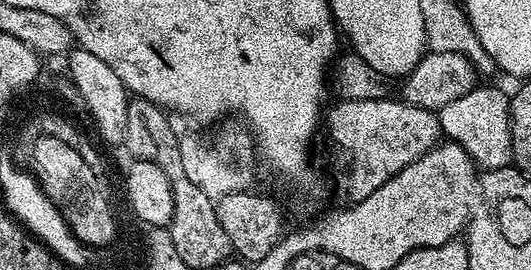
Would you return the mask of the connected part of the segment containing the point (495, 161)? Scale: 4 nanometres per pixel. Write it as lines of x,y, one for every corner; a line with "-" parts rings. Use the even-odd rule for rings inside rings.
476,86
460,99
453,99
438,110
438,121
442,134
463,147
480,170
508,168
512,164
508,92
493,87

